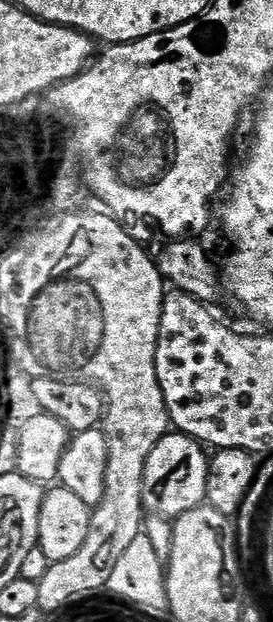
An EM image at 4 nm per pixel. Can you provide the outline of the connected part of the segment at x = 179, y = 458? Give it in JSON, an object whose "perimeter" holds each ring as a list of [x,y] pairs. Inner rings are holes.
{"perimeter":[[[170,432],[158,444],[146,460],[146,472],[142,480],[142,500],[148,514],[157,514],[173,520],[181,518],[195,506],[205,505],[208,496],[209,455],[205,447],[188,434]]]}

